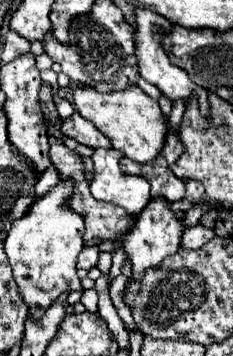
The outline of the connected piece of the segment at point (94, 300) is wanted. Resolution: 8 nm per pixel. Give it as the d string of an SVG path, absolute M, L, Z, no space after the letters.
M95 289L85 290L80 301L84 304L87 311L92 313L98 312L98 294Z

